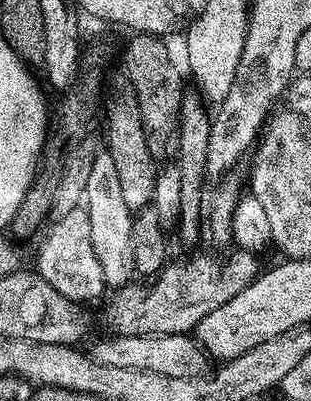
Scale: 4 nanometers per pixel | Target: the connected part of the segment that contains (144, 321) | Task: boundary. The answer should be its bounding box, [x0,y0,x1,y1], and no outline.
[103,249,260,335]

